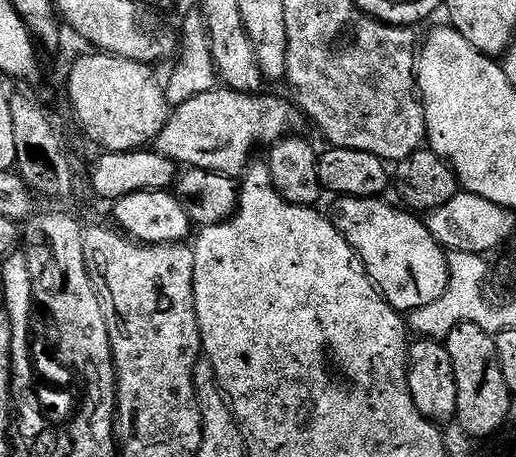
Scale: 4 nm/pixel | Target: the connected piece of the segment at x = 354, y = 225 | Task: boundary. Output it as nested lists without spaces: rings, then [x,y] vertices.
[[[346,195],[334,202],[337,204],[334,205],[333,211],[331,210],[331,218],[341,236],[347,241],[347,245],[351,245],[353,252],[361,258],[361,263],[365,266],[370,281],[381,295],[395,310],[408,313],[423,305],[431,305],[431,301],[439,301],[439,297],[443,297],[449,284],[449,256],[446,248],[438,243],[436,237],[416,214],[400,206],[392,207],[391,204],[384,203],[385,201],[381,197],[364,199]]]

